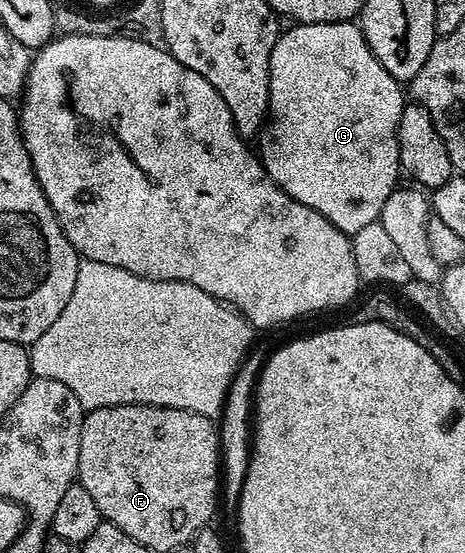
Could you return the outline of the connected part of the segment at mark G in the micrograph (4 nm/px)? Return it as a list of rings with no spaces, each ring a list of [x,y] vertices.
[[[345,22],[342,24],[301,24],[297,23],[292,29],[281,31],[280,37],[274,42],[274,50],[270,54],[270,98],[268,99],[268,116],[270,119],[262,129],[259,137],[260,148],[258,155],[263,164],[266,174],[276,183],[282,191],[290,194],[302,206],[310,206],[310,210],[318,210],[322,218],[334,222],[338,230],[354,234],[362,230],[362,226],[370,226],[377,223],[382,214],[382,206],[386,198],[398,188],[396,179],[401,179],[400,159],[398,158],[398,122],[402,118],[402,110],[406,103],[406,92],[402,89],[401,81],[396,80],[374,58],[366,38],[360,32],[359,23]]]

